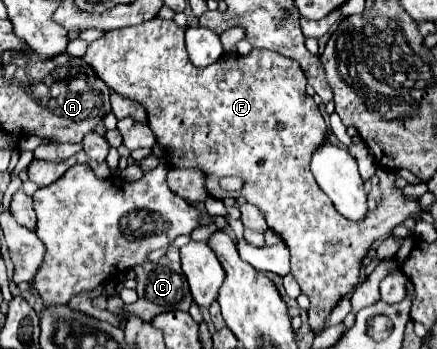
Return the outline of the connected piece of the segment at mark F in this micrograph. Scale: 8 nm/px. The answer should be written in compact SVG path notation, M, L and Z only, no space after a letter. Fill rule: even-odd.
M157 16L151 22L143 22L133 28L105 32L87 46L83 60L107 86L117 90L121 96L133 98L145 106L149 128L155 132L159 144L169 152L169 166L203 170L207 174L205 186L209 196L221 198L223 190L219 186L219 178L223 176L239 176L243 180L243 188L237 196L257 206L263 212L269 228L275 230L291 250L291 274L299 282L301 292L311 300L309 324L313 332L321 330L327 312L343 296L355 290L359 282L361 260L365 258L371 244L387 236L411 214L421 212L419 196L405 196L403 190L395 186L393 172L381 166L375 174L379 178L383 196L379 206L371 210L367 218L361 222L351 222L335 210L333 202L327 198L327 194L323 194L323 190L319 190L319 184L309 170L311 152L323 144L327 124L315 100L305 92L307 82L303 70L299 70L299 64L291 62L291 58L283 58L283 54L275 54L275 50L251 50L249 56L223 54L219 62L207 68L197 68L191 64L185 48L185 30L179 28L173 20ZM275 122L283 122L285 128L275 132Z

